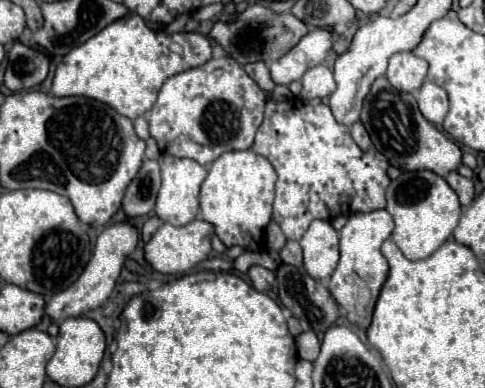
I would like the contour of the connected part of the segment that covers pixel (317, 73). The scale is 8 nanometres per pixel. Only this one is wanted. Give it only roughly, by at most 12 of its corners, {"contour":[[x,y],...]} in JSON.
{"contour":[[325,64],[303,74],[303,100],[327,98],[337,88]]}

